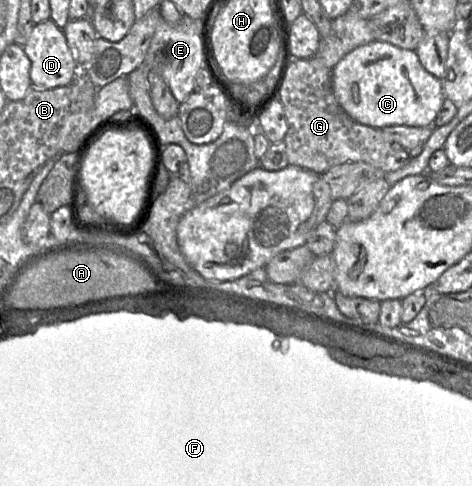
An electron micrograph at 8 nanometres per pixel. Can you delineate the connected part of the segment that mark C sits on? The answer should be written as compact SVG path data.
M374 40L346 54L332 69L332 89L342 109L373 128L434 125L445 99L441 80L421 64L417 53Z

